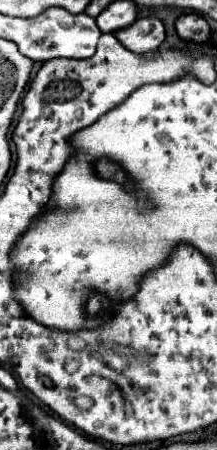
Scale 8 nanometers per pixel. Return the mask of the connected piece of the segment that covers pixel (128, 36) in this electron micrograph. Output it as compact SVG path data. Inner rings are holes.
M139 18L129 28L115 32L119 42L135 54L155 52L165 40L165 28L159 18Z

